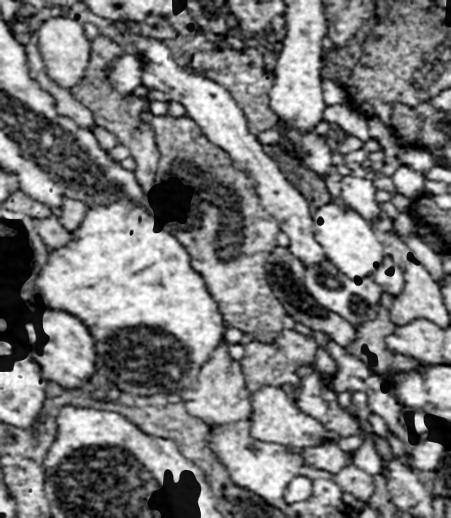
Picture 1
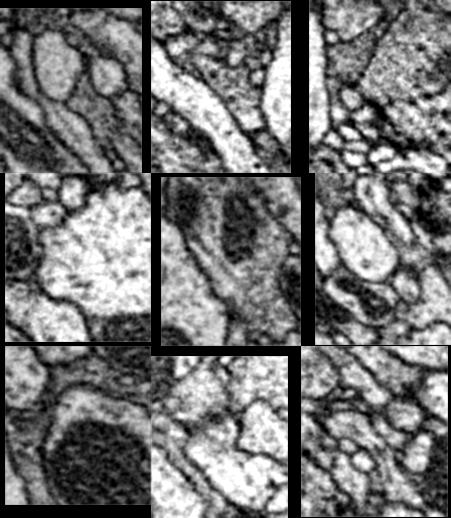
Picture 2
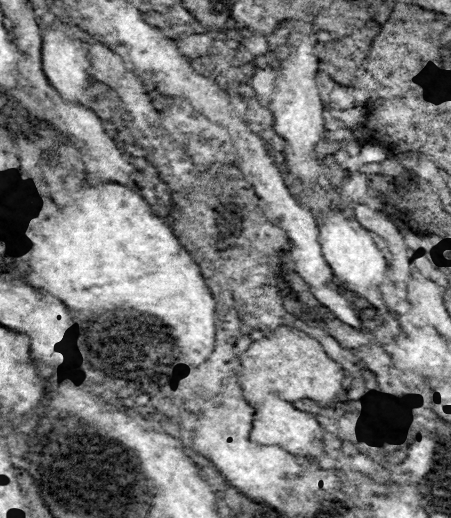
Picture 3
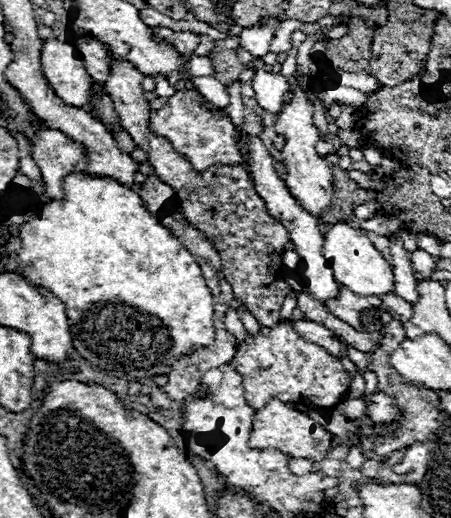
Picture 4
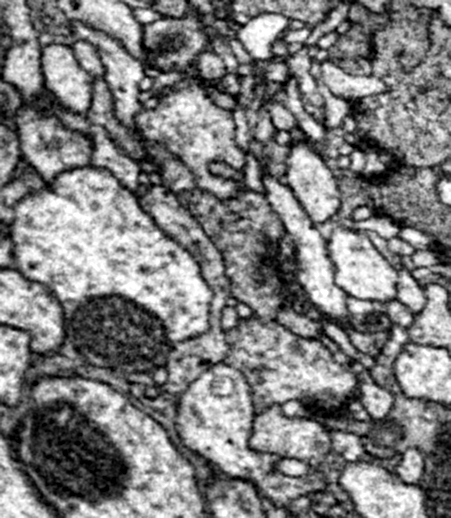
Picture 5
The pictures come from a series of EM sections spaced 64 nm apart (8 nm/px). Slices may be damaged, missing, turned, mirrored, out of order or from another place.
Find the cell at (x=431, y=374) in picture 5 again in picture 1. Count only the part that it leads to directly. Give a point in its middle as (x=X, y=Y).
(x=423, y=340)

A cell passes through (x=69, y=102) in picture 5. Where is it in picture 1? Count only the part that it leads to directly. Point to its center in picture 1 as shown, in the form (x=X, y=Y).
(x=62, y=42)

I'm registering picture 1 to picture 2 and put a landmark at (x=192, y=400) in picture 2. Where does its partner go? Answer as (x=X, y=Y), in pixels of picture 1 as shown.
(x=205, y=390)

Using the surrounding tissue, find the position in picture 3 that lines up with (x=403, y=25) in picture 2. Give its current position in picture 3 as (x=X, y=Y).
(x=395, y=25)

